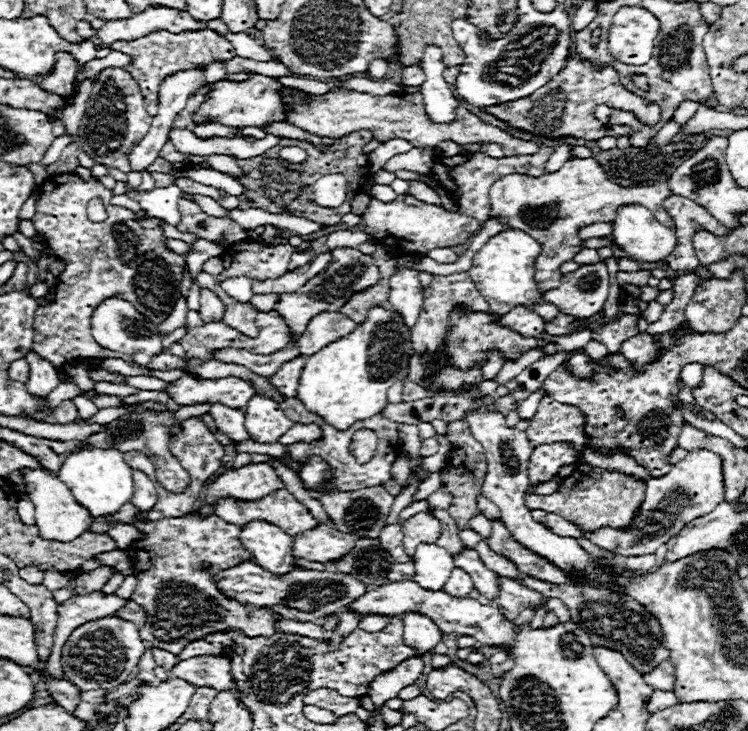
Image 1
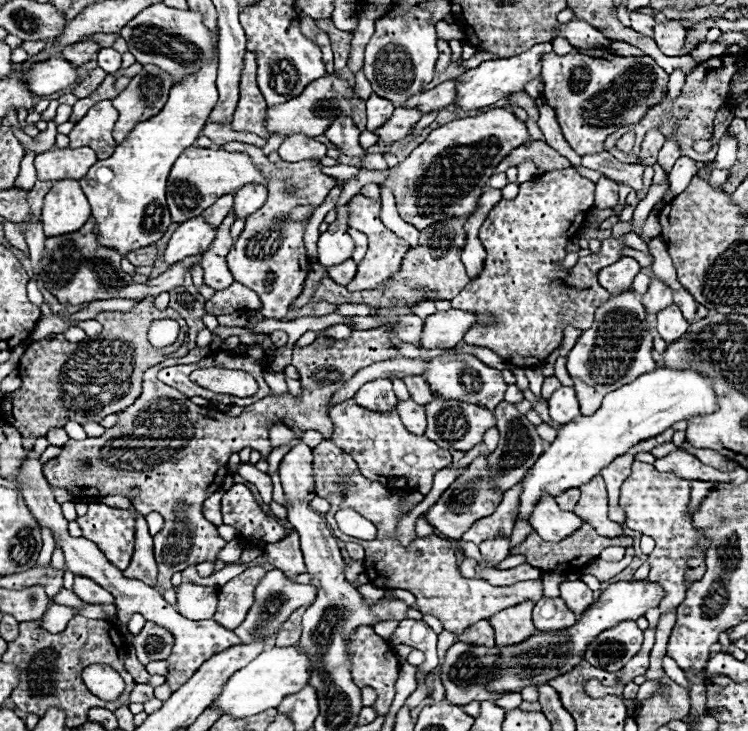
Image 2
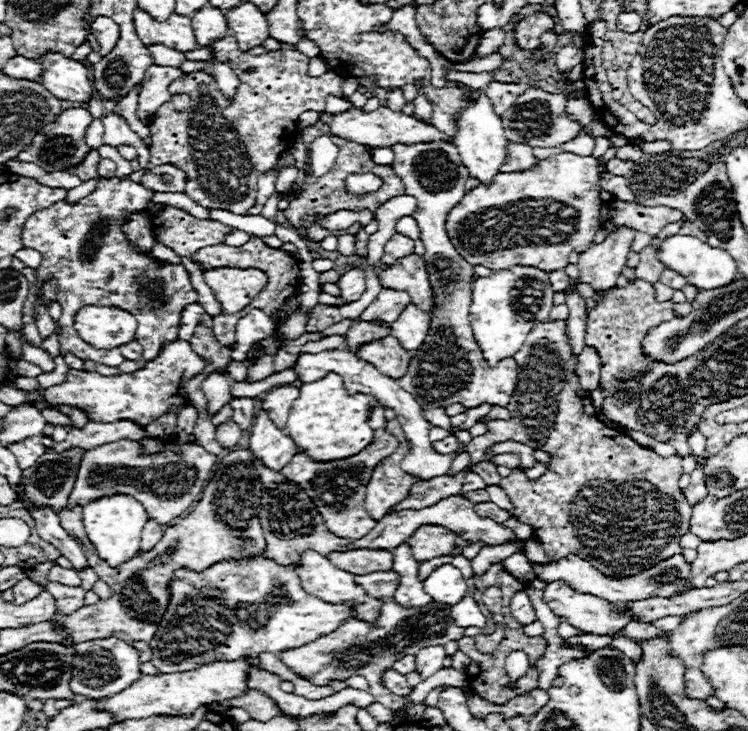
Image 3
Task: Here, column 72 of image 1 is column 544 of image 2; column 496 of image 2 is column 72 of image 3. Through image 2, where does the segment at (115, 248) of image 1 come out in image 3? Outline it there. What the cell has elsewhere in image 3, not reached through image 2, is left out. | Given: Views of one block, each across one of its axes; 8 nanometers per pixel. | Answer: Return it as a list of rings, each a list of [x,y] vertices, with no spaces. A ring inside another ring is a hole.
[[[108,178],[100,180],[96,190],[86,196],[84,200],[76,204],[68,202],[58,202],[46,210],[38,210],[30,214],[26,220],[24,232],[22,232],[22,242],[26,248],[38,250],[42,254],[42,264],[38,266],[38,278],[36,284],[40,288],[48,278],[56,280],[56,300],[62,304],[62,316],[60,316],[60,352],[62,354],[74,354],[82,360],[94,360],[106,366],[118,366],[124,362],[120,356],[118,348],[112,350],[98,350],[90,344],[86,344],[74,330],[74,316],[76,310],[88,304],[106,304],[106,306],[116,306],[120,310],[126,310],[136,316],[138,330],[136,330],[136,340],[142,346],[142,356],[144,360],[154,360],[162,348],[164,342],[176,340],[178,338],[178,324],[180,324],[180,314],[188,304],[196,302],[196,292],[190,284],[188,272],[182,264],[160,264],[158,260],[152,258],[152,252],[138,252],[124,236],[122,224],[128,214],[134,212],[144,212],[144,204],[140,204],[140,196],[128,194],[128,192],[118,192],[118,178]]]

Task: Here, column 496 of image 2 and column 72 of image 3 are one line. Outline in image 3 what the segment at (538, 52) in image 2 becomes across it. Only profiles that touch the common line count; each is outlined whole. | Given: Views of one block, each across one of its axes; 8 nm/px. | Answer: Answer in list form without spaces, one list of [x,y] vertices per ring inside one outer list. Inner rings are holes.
[[[46,52],[40,58],[42,74],[36,82],[46,86],[56,98],[72,102],[88,102],[92,96],[90,70],[72,58],[58,52]]]

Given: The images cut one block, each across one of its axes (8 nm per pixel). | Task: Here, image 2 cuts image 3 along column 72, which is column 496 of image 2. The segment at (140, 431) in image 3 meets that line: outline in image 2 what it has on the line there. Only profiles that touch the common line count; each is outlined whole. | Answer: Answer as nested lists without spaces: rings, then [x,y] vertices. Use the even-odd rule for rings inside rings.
[[[496,427],[488,429],[484,434],[484,443],[486,444],[488,450],[493,452],[500,442],[500,433]]]

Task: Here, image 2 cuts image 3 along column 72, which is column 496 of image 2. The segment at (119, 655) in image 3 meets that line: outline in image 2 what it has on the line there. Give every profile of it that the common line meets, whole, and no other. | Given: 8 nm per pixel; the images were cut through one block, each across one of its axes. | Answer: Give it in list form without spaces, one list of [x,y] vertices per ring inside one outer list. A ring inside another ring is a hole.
[[[648,580],[644,582],[614,582],[610,584],[600,598],[582,612],[582,616],[576,620],[574,626],[562,630],[562,632],[538,632],[526,638],[524,642],[518,642],[514,646],[496,646],[500,650],[498,662],[496,662],[496,676],[486,684],[488,690],[498,692],[522,692],[526,686],[540,686],[548,684],[550,680],[568,674],[574,666],[578,666],[578,660],[582,660],[582,654],[586,652],[586,646],[610,626],[616,626],[618,622],[624,622],[626,618],[636,620],[644,616],[644,612],[652,606],[660,604],[662,588],[658,584],[652,584]]]

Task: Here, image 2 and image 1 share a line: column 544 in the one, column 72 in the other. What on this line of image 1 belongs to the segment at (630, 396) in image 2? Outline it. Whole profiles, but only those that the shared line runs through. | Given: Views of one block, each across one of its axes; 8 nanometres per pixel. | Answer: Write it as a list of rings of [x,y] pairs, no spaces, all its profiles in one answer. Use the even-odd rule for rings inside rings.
[[[76,448],[66,454],[66,460],[62,462],[58,474],[60,482],[68,486],[72,496],[78,504],[82,504],[86,510],[90,510],[92,518],[110,516],[120,510],[122,504],[130,502],[134,494],[134,480],[132,480],[132,468],[124,462],[122,452],[114,448]]]

